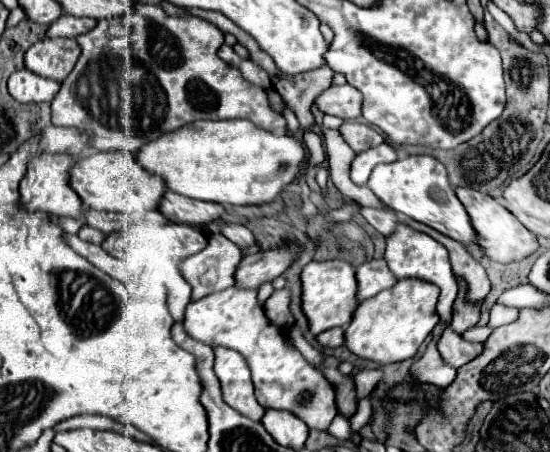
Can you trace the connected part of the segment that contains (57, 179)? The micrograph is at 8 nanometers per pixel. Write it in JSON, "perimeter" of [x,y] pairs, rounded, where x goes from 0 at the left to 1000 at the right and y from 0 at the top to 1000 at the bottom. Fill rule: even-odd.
{"perimeter":[[[69,343],[55,356],[51,383],[36,400],[36,458],[47,467],[80,467],[102,480],[127,480],[145,485],[149,480],[149,454],[142,445],[142,431],[120,409],[120,374],[138,352],[127,352],[120,343]]]}

